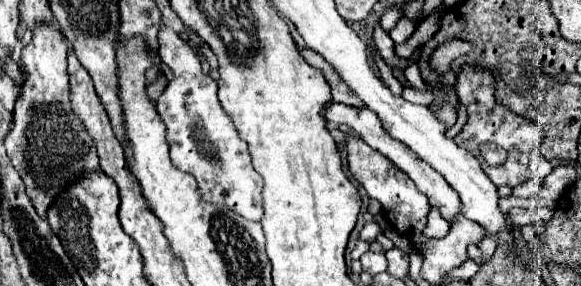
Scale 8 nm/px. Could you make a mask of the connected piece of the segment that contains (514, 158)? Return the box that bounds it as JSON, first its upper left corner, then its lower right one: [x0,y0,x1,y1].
[455,64,543,188]

